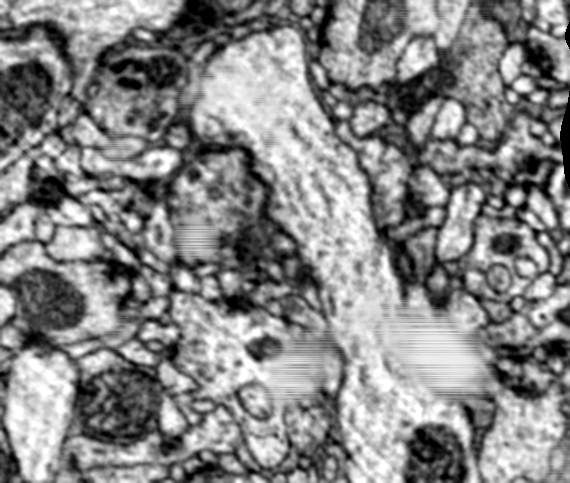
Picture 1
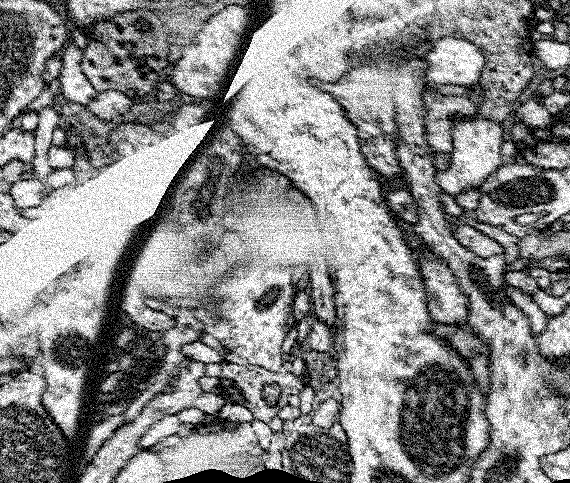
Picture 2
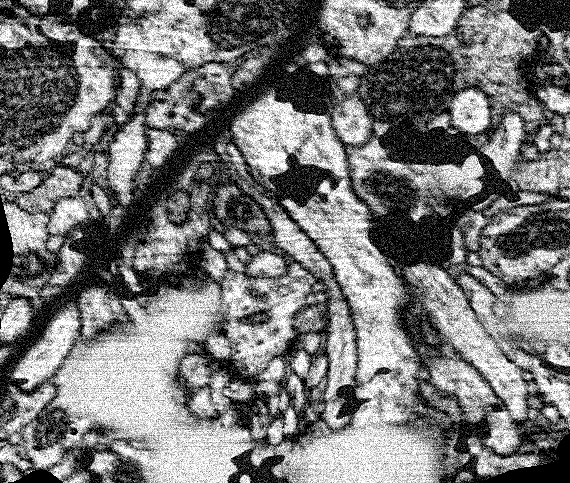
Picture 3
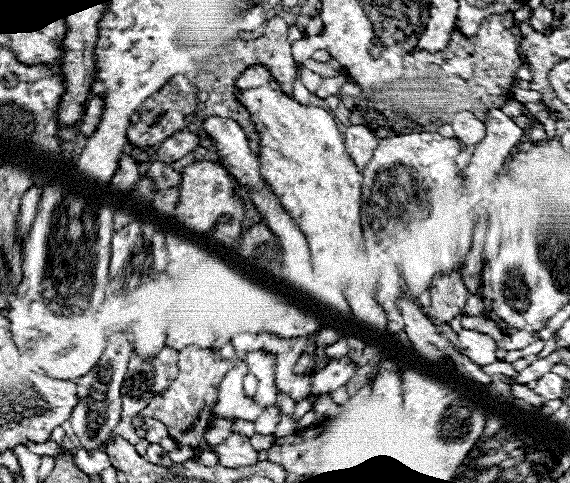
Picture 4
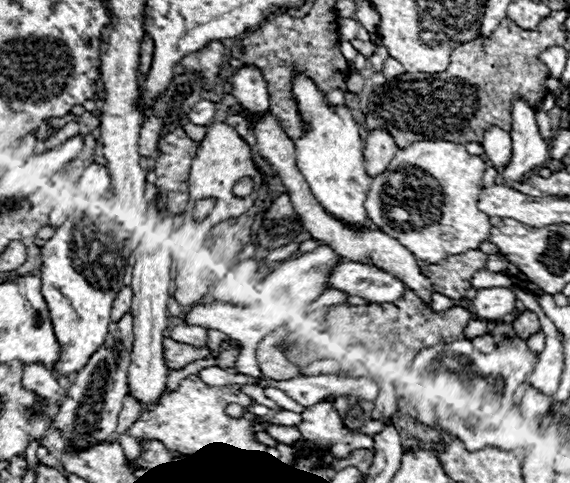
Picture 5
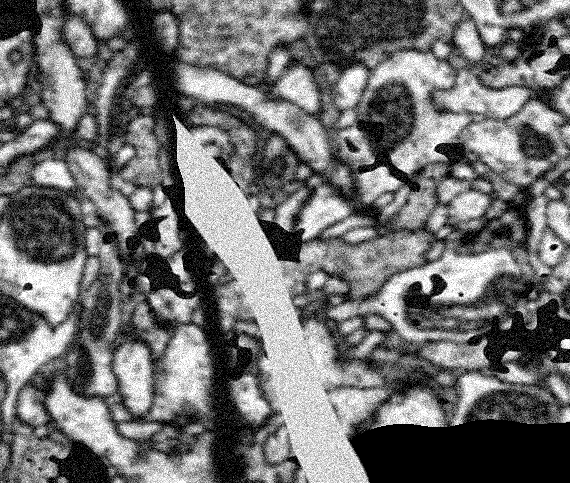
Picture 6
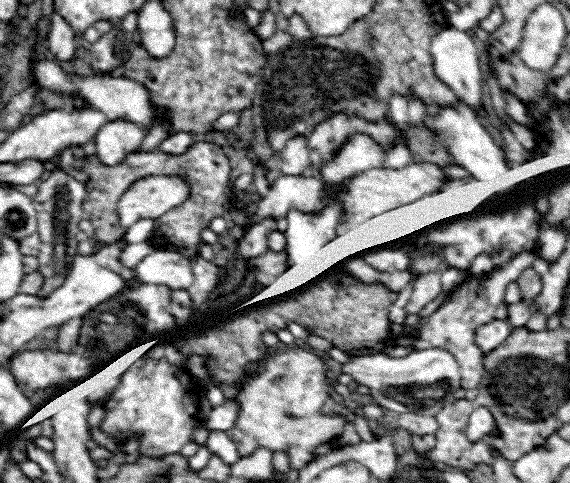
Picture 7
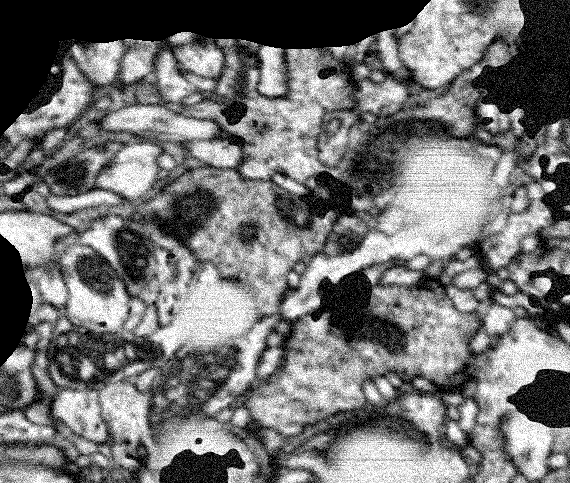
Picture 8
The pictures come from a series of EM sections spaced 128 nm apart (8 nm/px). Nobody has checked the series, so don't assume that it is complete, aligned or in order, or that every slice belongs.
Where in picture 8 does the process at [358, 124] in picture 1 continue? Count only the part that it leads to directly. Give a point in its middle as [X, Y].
[391, 219]

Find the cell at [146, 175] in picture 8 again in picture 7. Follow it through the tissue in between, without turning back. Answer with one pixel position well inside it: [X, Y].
[41, 140]

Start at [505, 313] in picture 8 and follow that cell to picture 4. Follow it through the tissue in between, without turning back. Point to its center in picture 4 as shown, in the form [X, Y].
[480, 348]

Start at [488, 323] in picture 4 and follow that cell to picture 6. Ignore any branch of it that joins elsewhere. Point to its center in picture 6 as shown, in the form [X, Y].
[449, 190]

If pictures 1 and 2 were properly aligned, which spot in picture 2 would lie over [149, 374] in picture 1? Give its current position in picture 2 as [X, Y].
[144, 339]

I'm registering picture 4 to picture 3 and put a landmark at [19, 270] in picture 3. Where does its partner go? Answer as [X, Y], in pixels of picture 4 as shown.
[1, 267]

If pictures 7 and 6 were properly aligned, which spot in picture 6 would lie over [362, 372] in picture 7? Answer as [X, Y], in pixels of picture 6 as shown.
[394, 300]

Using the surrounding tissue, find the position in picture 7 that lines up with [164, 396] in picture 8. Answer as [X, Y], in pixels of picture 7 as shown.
[86, 350]

